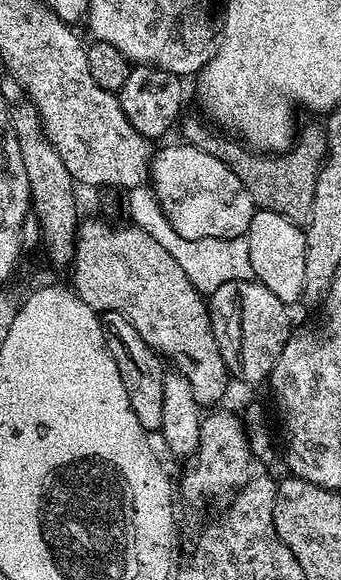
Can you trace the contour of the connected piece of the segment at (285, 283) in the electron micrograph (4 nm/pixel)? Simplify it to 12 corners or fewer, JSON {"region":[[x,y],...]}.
{"region":[[258,209],[245,239],[253,279],[286,306],[306,291],[306,234]]}

